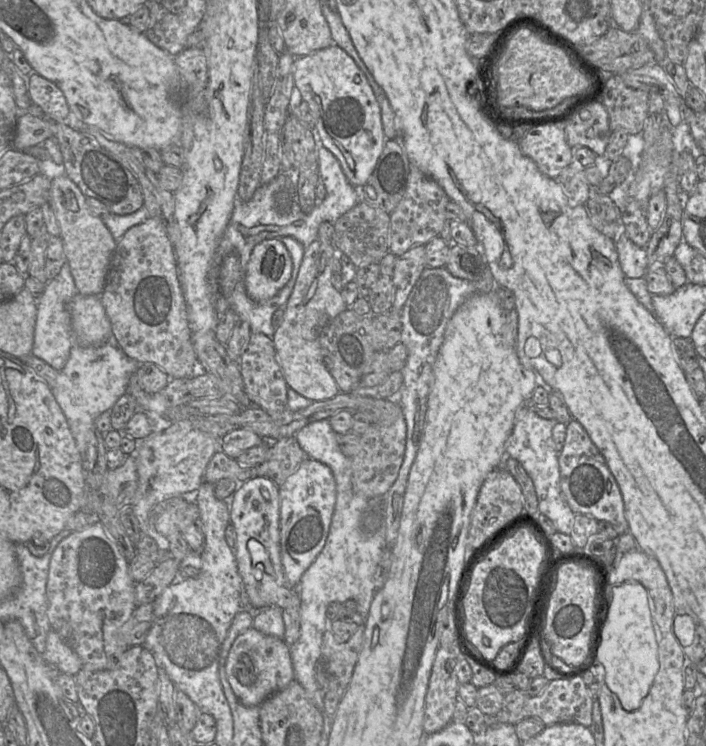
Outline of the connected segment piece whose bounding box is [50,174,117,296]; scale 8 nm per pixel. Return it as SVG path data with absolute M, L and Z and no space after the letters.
M55 175L52 178L50 196L54 203L64 253L78 294L100 296L106 283L117 241L113 238L102 218L91 211L86 196L67 175Z

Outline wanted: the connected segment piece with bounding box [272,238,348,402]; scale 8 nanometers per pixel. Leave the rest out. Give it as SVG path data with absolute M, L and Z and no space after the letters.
M319 238L306 248L295 286L286 303L282 323L272 336L288 387L312 402L343 393L324 363L319 343L322 328L348 308L340 291L332 284L332 262L336 250L334 244L322 242Z

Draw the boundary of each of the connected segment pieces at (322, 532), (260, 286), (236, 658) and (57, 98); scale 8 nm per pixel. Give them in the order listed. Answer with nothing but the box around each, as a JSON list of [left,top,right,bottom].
[[279,458,336,586],[244,238,292,302],[225,627,294,706],[27,72,71,122]]

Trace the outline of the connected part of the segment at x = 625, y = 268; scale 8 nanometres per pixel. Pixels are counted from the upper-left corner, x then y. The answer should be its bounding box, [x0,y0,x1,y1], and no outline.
[614,232,647,277]

